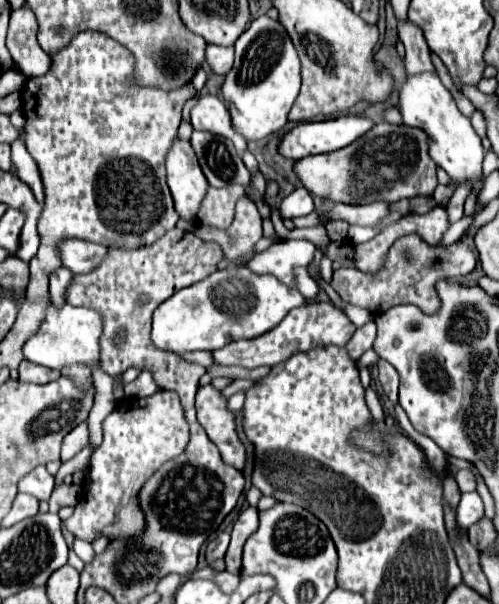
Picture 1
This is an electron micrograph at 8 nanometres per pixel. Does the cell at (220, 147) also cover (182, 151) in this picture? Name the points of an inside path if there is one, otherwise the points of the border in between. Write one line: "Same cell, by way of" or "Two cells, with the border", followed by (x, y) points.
Two cells, with the border (190, 141), (192, 148), (196, 153), (198, 162), (200, 163), (200, 168), (202, 168), (202, 172), (204, 173), (204, 176), (208, 179), (210, 186)

